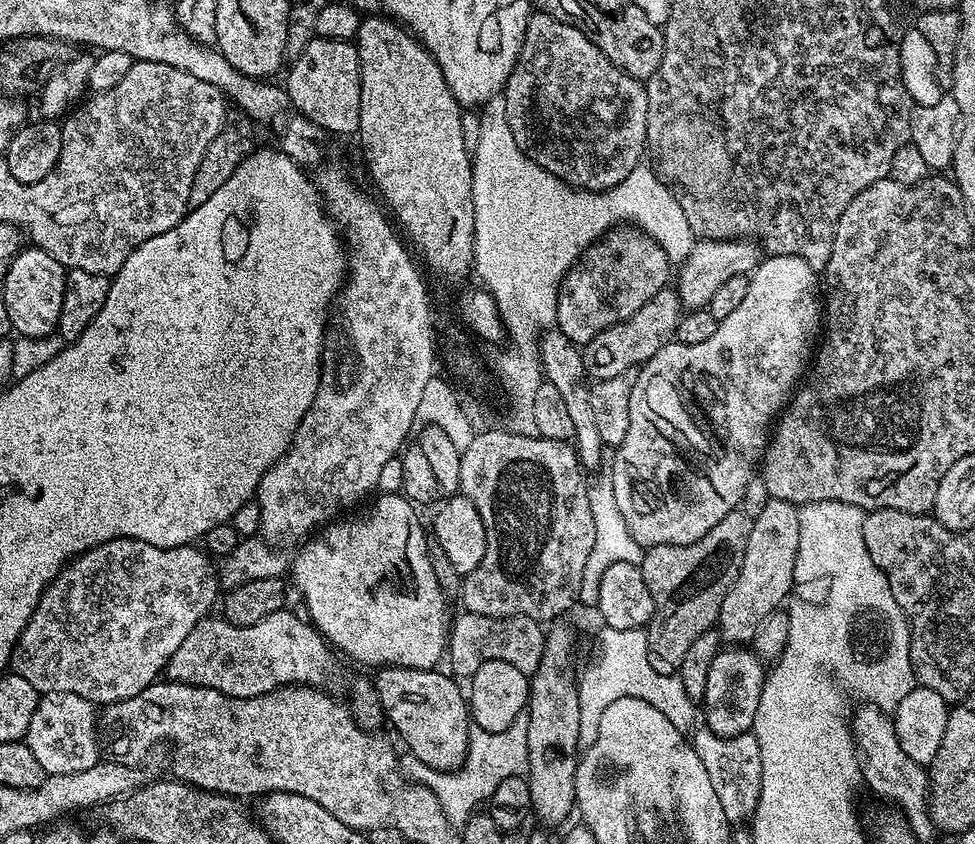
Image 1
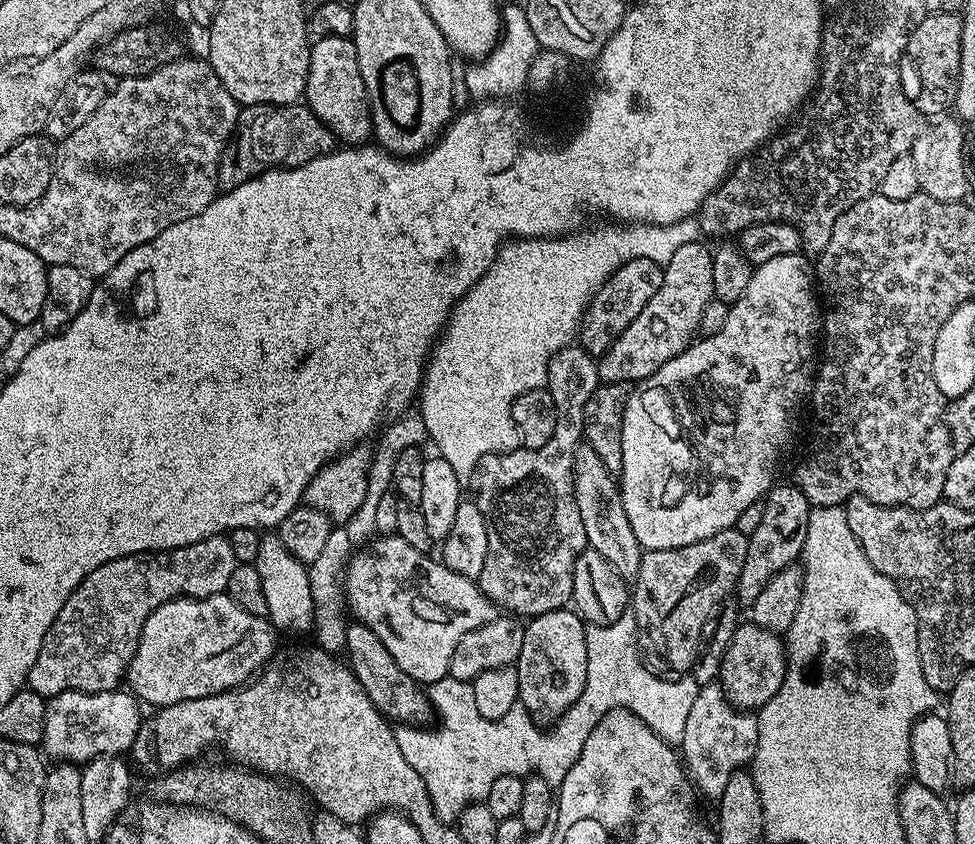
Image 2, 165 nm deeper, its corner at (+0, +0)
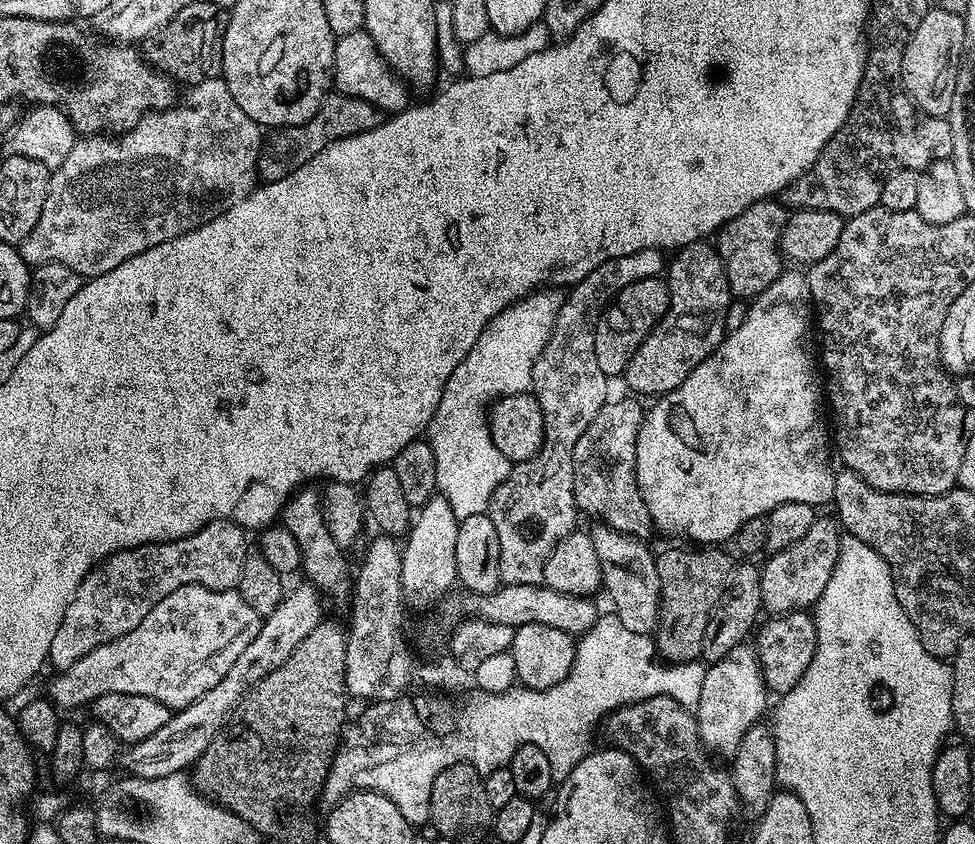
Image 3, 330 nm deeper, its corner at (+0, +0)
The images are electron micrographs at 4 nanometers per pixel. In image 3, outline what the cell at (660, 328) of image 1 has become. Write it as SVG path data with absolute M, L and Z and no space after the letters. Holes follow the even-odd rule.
M708 242L685 244L671 257L666 268L668 309L638 346L634 358L622 377L641 397L665 396L670 390L682 386L694 366L701 364L724 341L726 310L734 299L722 258Z

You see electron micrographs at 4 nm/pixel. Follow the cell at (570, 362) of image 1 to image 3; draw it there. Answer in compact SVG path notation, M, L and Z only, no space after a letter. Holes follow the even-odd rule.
M596 526L596 529L591 529L590 535L592 537L592 541L594 542L594 550L598 550L598 562L600 563L600 569L602 570L603 591L605 593L608 591L608 596L612 599L611 611L622 622L622 626L628 627L629 630L634 630L634 634L647 636L655 633L660 618L660 583L658 582L658 566L656 565L656 556L654 555L654 552L651 552L651 550L644 545L647 543L645 543L643 539L637 538L627 532L616 532L613 528L607 526Z

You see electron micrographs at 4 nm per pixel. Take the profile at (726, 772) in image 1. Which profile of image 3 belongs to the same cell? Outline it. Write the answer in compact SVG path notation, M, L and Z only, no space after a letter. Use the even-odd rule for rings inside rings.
M745 642L734 646L726 658L717 664L708 664L702 678L702 698L698 698L695 710L696 725L700 741L709 753L731 757L738 750L738 742L742 742L746 730L761 723L764 711L767 713L770 693L764 687L764 675L760 669L760 660L756 657L756 649Z

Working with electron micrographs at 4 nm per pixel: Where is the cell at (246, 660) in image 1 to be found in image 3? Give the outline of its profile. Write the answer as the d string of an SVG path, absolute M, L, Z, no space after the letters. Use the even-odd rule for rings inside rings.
M201 584L182 586L174 590L174 594L166 594L130 634L90 650L90 654L78 658L74 666L57 671L46 692L47 699L57 709L65 710L91 705L93 700L106 694L138 694L154 698L173 710L185 708L226 678L226 670L230 670L230 666L238 662L242 650L254 642L254 634L258 634L261 623L262 618L251 606L246 606L239 591L213 590Z

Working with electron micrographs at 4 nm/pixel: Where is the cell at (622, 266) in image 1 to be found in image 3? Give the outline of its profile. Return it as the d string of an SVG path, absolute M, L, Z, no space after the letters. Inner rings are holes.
M647 276L641 280L636 280L630 286L621 288L620 291L612 297L607 307L605 307L600 321L596 324L594 355L598 358L598 366L602 370L602 374L606 374L609 378L623 377L624 372L628 368L630 358L634 358L638 346L650 334L652 327L664 317L667 309L668 286L660 276Z

